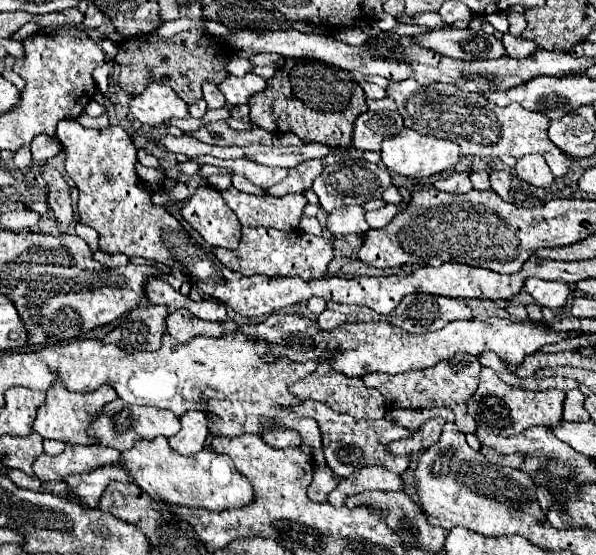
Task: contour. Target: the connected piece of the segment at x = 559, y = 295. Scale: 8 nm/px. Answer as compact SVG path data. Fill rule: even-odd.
M528 278L528 282L524 282L524 290L536 300L536 304L552 310L562 308L570 294L570 288L566 282L550 282L540 278Z

